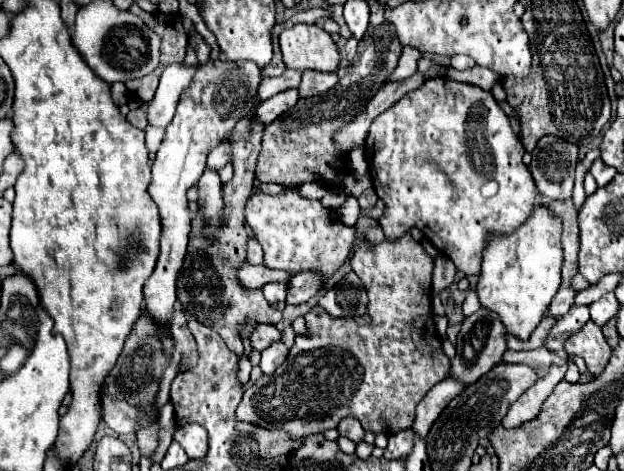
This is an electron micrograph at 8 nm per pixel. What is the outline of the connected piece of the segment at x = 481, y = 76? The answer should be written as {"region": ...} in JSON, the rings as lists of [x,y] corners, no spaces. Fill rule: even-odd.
{"region":[[[475,65],[473,69],[467,69],[467,71],[457,71],[453,67],[449,67],[447,75],[451,79],[457,79],[457,81],[467,81],[467,83],[473,83],[473,85],[481,85],[483,89],[493,89],[493,85],[499,83],[499,75],[493,73],[491,69],[487,67],[481,67],[481,65]]]}

